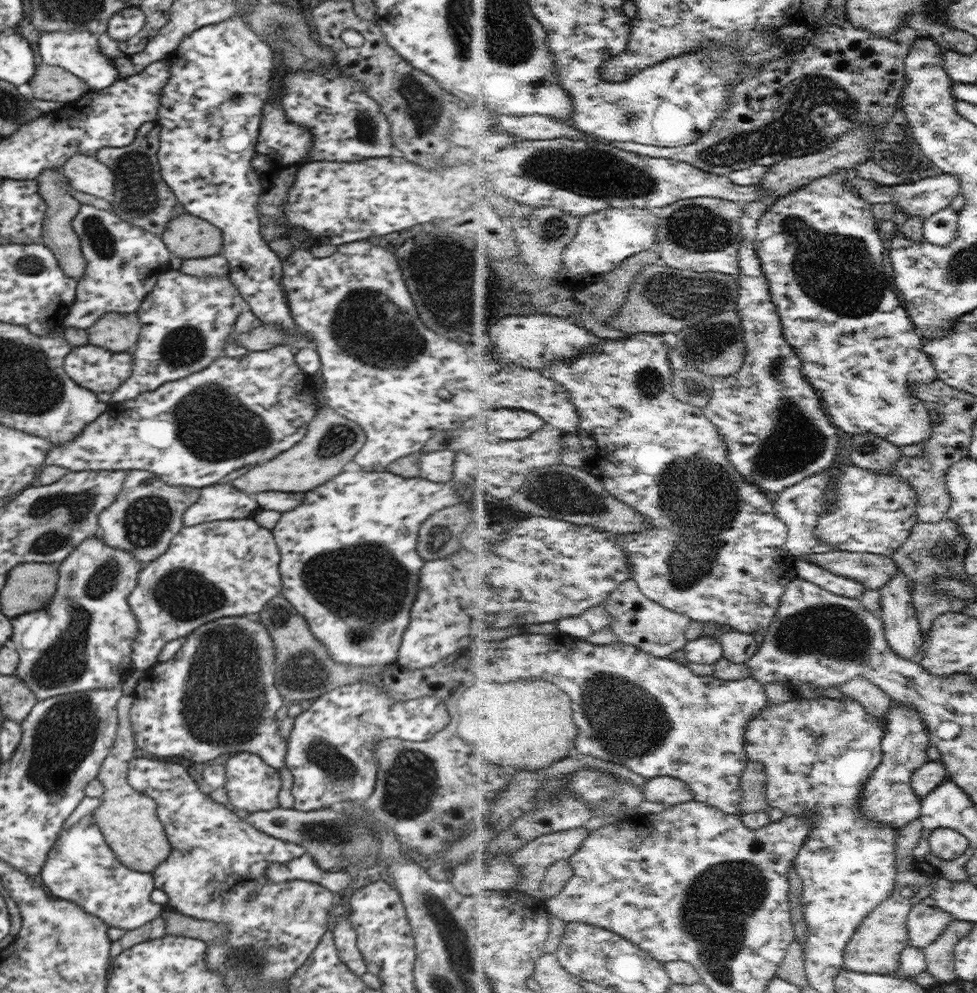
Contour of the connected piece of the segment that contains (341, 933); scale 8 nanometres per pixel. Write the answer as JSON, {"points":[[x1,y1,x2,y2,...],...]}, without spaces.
{"points":[[341,917,331,927,340,960,356,976,361,977,366,974,367,968,362,953,358,950,356,931,353,926,347,921,346,917]]}

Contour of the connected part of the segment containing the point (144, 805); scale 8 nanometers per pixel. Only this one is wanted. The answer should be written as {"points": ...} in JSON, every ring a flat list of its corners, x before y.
{"points":[[122,695,117,702,118,730,115,743,102,761,97,779,103,784,105,791,100,797,103,801,93,810,95,823,101,828,106,844,118,857,118,862,136,872,151,873,164,863,170,856,171,844,167,839,164,825,157,815,157,804,142,800,138,791,135,791,127,781,129,762,134,758,137,746,130,726,130,709,133,695]]}

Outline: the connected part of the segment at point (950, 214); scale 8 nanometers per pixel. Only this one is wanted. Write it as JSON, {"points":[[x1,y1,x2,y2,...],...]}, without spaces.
{"points":[[952,207,943,208,930,215,921,227,925,240,938,247,952,245,959,235,959,212]]}

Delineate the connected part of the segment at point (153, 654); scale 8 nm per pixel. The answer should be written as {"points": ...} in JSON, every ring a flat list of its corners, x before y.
{"points":[[254,518,216,520,182,527,170,546,156,560,141,569,138,583,127,599,136,616,138,631,132,644,132,664,135,669,149,670,157,664,158,656,167,642,187,637,206,622,225,617,251,616,262,612,264,606,281,595,282,581,279,571,281,554,272,531,262,528]]}

